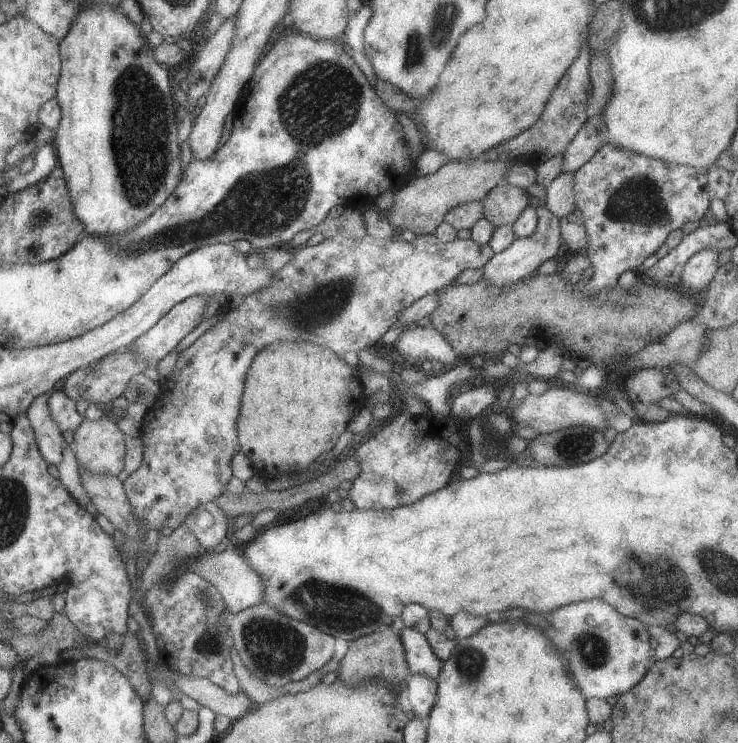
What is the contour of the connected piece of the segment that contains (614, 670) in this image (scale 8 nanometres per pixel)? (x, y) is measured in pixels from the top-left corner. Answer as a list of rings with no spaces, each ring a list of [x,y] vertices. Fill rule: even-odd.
[[[600,598],[558,608],[550,616],[550,622],[548,634],[566,658],[570,673],[586,699],[619,697],[632,690],[656,664],[647,625],[620,614]]]

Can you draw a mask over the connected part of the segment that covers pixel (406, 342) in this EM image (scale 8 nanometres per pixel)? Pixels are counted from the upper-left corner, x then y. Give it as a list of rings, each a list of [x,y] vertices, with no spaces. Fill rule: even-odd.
[[[410,325],[393,343],[408,365],[419,365],[426,360],[438,360],[445,369],[452,368],[461,356],[435,326]]]

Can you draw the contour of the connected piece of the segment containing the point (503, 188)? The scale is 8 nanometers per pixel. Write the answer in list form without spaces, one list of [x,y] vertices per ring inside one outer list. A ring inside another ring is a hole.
[[[508,183],[498,184],[482,201],[484,217],[495,227],[513,226],[514,222],[520,218],[520,213],[532,203],[534,201],[527,191]]]

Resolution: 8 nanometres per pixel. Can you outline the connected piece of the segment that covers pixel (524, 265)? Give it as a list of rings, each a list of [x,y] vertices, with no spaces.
[[[539,204],[536,205],[538,215],[538,226],[534,234],[530,234],[528,238],[516,239],[508,248],[505,248],[498,254],[488,260],[483,266],[483,278],[486,282],[494,284],[494,286],[506,286],[514,284],[518,280],[528,278],[532,272],[536,271],[546,260],[550,258],[558,258],[565,250],[564,243],[561,236],[561,228],[559,225],[559,218],[556,218],[548,207]]]

